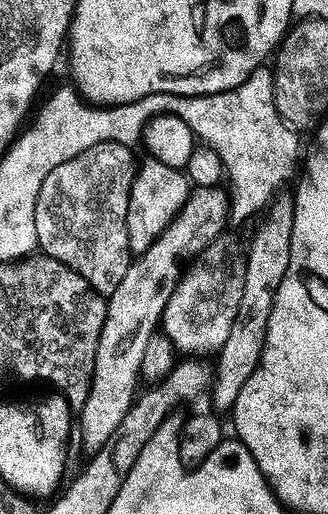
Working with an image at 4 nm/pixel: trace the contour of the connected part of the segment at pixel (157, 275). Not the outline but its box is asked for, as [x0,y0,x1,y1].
[79,187,231,450]

